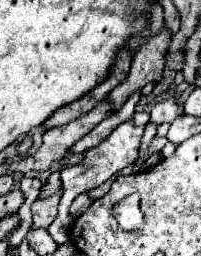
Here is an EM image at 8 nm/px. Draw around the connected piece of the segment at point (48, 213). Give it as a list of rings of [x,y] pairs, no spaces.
[[[55,192],[47,198],[37,198],[31,204],[31,212],[33,212],[33,222],[31,228],[47,228],[55,216],[57,216],[57,206],[59,206],[59,198],[63,192]]]

